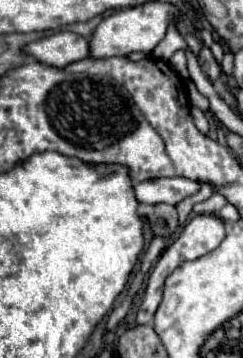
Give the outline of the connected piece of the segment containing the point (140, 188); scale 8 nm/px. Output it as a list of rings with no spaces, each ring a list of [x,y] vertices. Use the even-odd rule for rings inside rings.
[[[158,178],[134,184],[136,198],[144,204],[180,204],[184,198],[196,194],[200,190],[200,182],[188,178]]]

